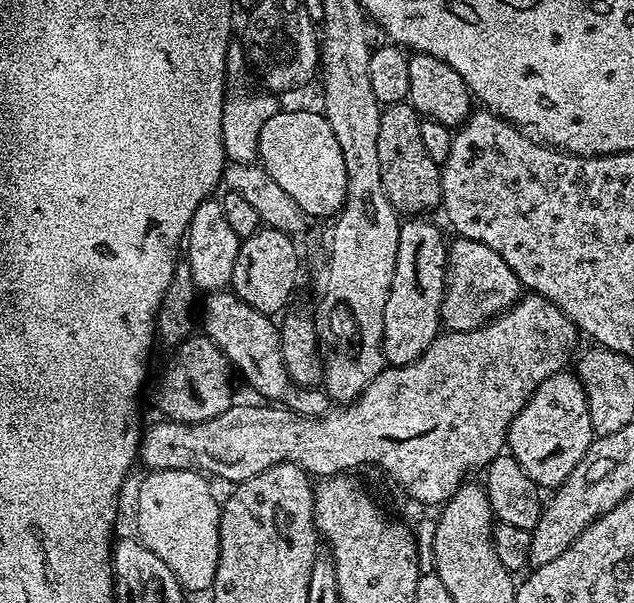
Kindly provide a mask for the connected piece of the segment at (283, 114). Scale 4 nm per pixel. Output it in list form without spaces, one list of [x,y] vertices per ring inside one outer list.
[[[282,108],[270,116],[266,128],[262,128],[259,161],[266,173],[288,195],[294,196],[305,215],[331,219],[344,207],[348,191],[346,160],[342,160],[342,148],[338,148],[334,128],[330,128],[323,113]]]

